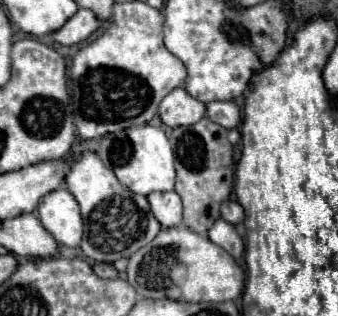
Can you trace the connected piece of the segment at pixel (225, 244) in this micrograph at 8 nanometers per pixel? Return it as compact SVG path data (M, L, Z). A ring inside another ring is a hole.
M218 219L212 225L212 229L208 231L208 237L210 237L212 243L220 245L222 249L226 249L236 261L242 257L242 253L244 253L244 241L236 233L236 229L230 223L226 223L224 219Z

